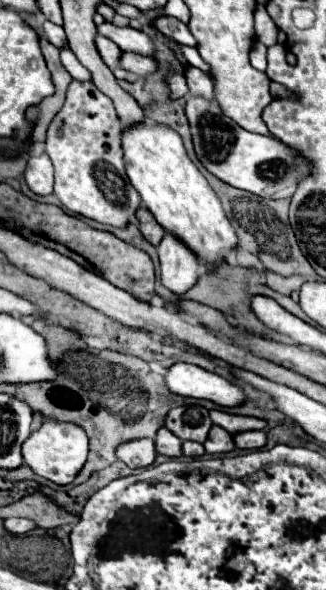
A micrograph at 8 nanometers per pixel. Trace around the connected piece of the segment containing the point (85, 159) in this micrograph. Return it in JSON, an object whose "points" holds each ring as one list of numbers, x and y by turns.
{"points":[[72,80,66,92,66,102,52,120,46,136,46,152,54,164,54,194,60,198,60,202,74,214,82,214,86,218,116,228,122,228,128,222,132,222,134,212,140,206,138,192,126,180,122,148,120,148,120,132,122,132,122,122,110,98,106,98,106,94,102,94,92,82]]}

